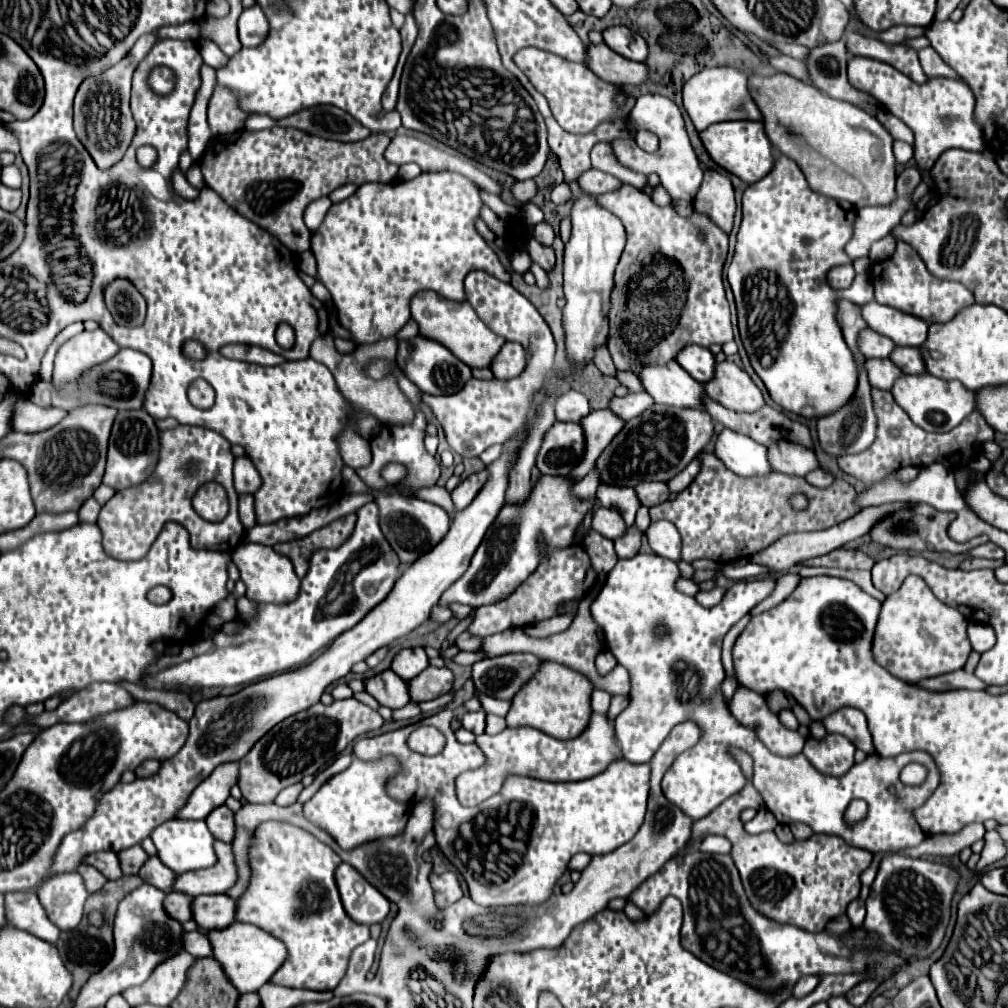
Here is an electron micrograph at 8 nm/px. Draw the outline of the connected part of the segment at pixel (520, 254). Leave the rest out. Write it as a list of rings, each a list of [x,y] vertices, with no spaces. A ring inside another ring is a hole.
[[[515,249],[511,255],[510,263],[514,272],[524,274],[530,267],[530,255],[524,249]]]

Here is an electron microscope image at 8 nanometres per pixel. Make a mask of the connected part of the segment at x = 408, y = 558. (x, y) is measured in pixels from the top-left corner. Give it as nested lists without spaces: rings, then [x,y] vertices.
[[[376,495],[376,503],[380,507],[380,527],[404,565],[412,565],[418,557],[432,551],[450,529],[450,515],[434,503],[404,495]]]

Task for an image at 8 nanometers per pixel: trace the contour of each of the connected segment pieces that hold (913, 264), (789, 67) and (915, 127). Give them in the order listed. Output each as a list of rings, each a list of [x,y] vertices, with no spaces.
[[[898,243],[892,259],[884,263],[874,263],[870,279],[874,285],[874,299],[878,303],[916,315],[920,319],[928,319],[928,323],[946,323],[948,319],[954,319],[960,309],[974,305],[974,295],[968,287],[956,281],[934,277],[926,269],[922,257],[908,243]]]
[[[780,55],[780,57],[768,57],[768,61],[772,67],[776,67],[782,73],[788,73],[800,81],[810,81],[810,75],[808,75],[808,69],[804,67],[804,63],[792,59],[792,57]]]
[[[850,57],[848,81],[876,97],[892,115],[914,131],[914,157],[922,169],[932,169],[934,161],[946,149],[984,149],[982,127],[974,117],[974,95],[968,85],[952,83],[952,79],[928,79],[928,83],[918,85],[892,65],[868,57]]]

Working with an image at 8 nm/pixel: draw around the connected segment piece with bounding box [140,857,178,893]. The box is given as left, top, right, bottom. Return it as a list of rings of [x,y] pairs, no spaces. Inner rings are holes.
[[[150,857],[148,863],[144,863],[144,867],[140,869],[140,877],[146,883],[162,889],[164,893],[170,893],[178,875],[172,869],[168,869],[158,857]]]

